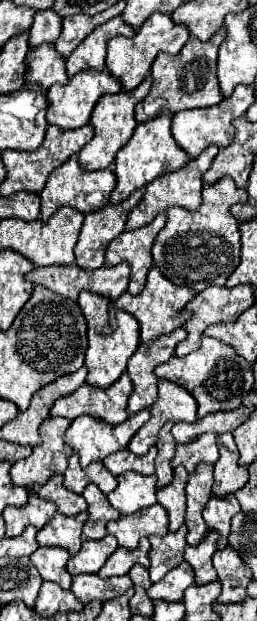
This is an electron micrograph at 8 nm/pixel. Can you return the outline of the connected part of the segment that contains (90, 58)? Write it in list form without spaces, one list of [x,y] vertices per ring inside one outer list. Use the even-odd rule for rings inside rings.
[[[116,16],[108,20],[106,24],[98,26],[68,58],[66,58],[66,74],[68,78],[76,76],[84,70],[104,70],[106,68],[106,46],[108,40],[114,36],[132,36],[134,28],[126,26],[122,16]]]

